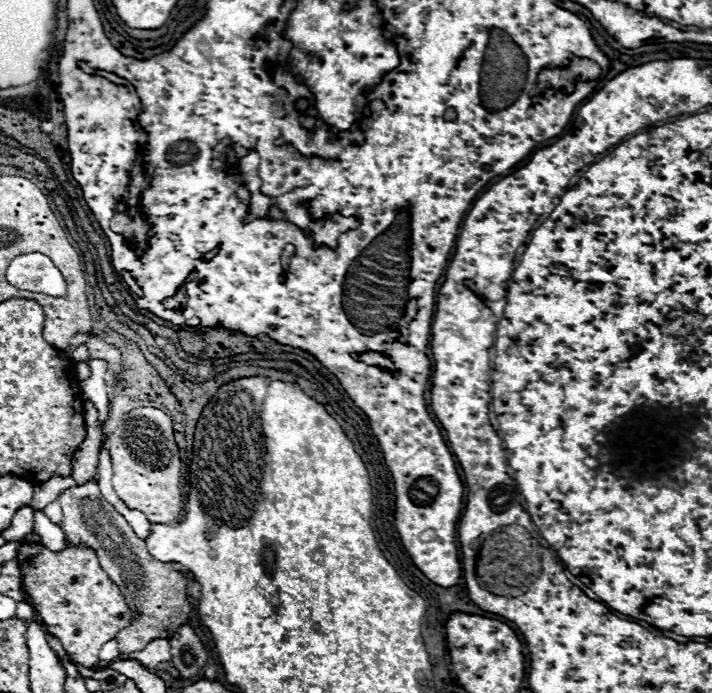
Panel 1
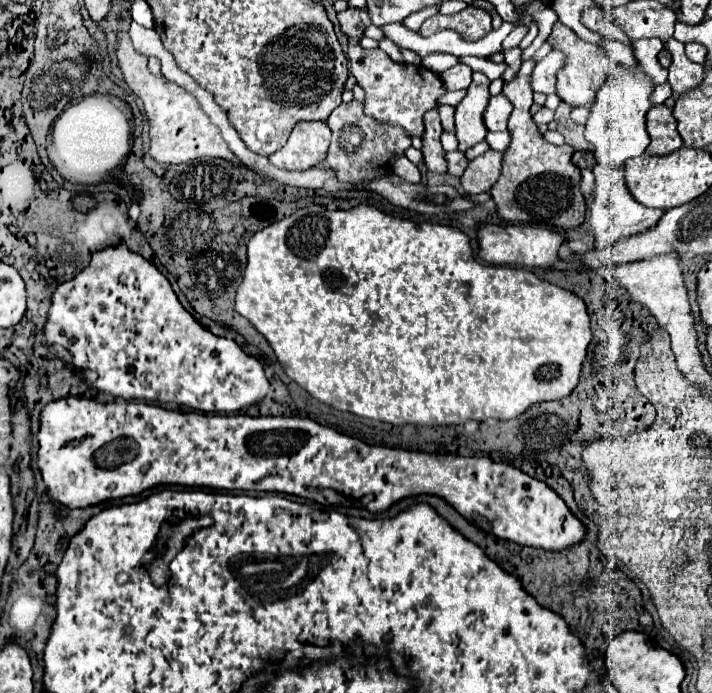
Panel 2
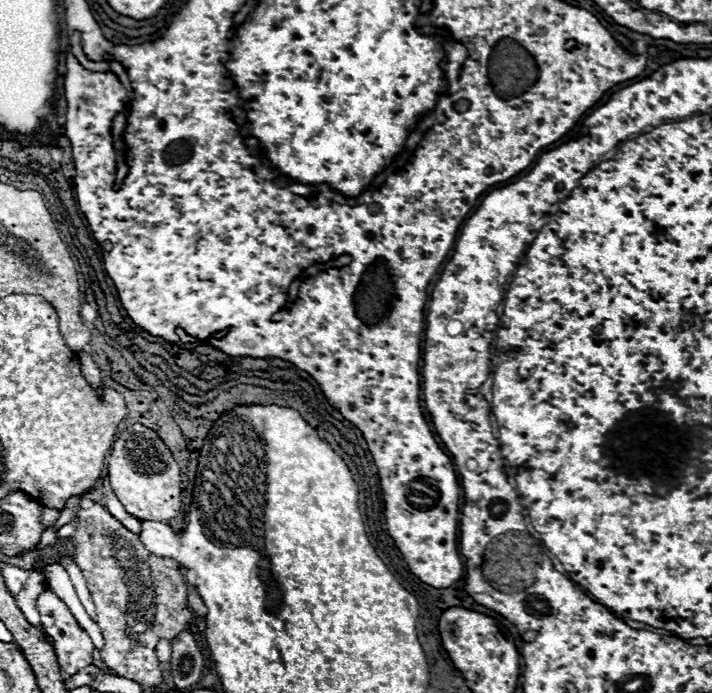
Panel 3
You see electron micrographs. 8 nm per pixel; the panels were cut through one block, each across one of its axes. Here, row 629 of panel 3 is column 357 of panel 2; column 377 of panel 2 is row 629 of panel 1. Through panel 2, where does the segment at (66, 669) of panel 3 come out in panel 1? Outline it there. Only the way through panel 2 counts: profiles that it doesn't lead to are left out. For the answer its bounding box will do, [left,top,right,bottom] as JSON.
[16,544,132,668]

